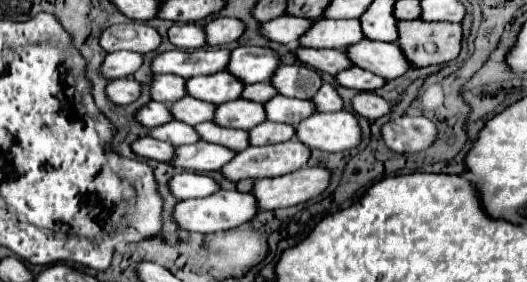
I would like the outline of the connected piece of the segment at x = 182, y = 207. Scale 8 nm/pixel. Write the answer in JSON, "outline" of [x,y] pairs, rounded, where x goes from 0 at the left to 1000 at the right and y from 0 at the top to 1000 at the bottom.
{"outline":[[[417,670],[395,699],[338,713],[334,734],[326,741],[326,770],[330,770],[334,798],[357,826],[410,826],[410,819],[444,812],[444,805],[474,784],[482,762],[486,762],[486,727],[482,727],[482,699],[474,699],[474,684],[425,677],[425,670]]]}

